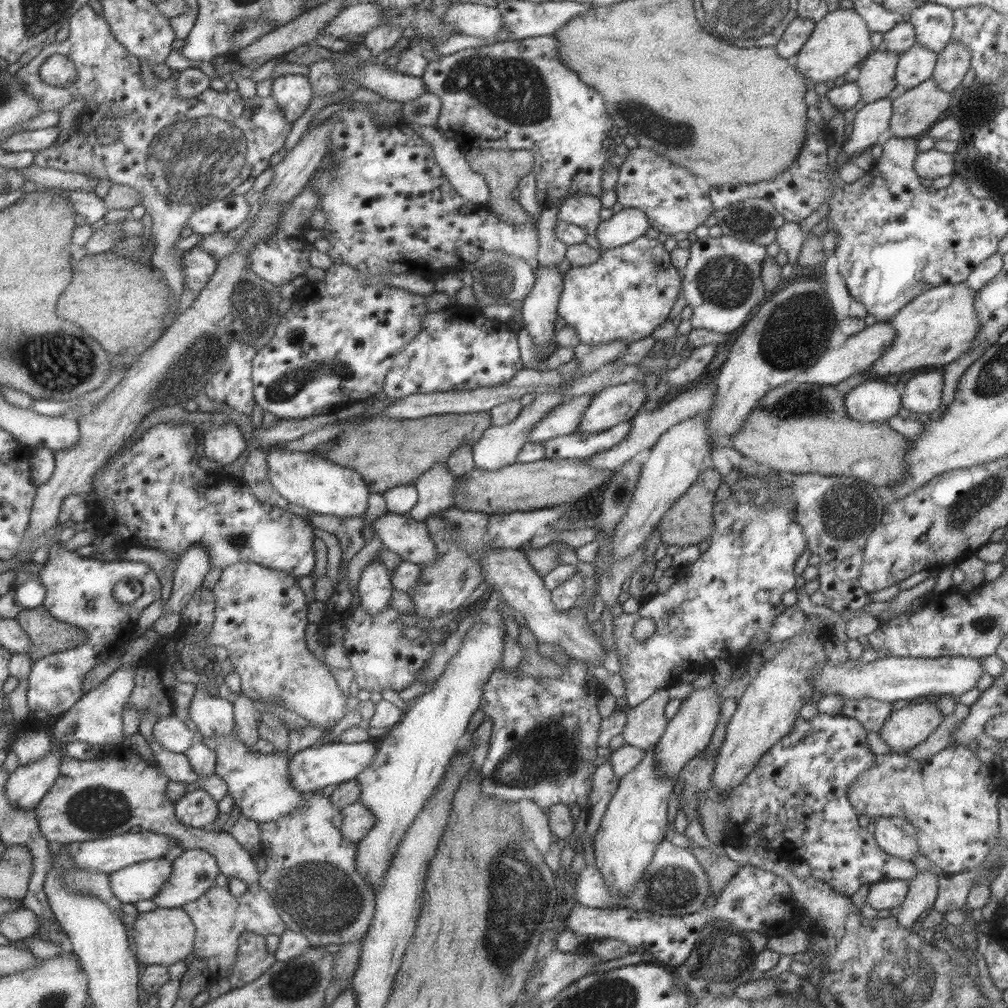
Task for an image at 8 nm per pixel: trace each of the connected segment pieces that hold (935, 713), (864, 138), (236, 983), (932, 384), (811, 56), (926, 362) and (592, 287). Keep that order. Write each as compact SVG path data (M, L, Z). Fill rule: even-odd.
M912 701L893 711L876 733L893 753L901 753L925 740L942 718L934 703Z
M888 97L864 103L855 113L851 134L841 144L843 152L859 154L877 142L879 134L888 128L892 113L891 103Z
M241 931L236 959L225 980L231 989L243 987L259 978L275 961L275 957L265 950L264 936L253 931Z
M923 372L915 374L908 380L900 396L901 405L905 410L916 414L937 414L943 387L942 373Z
M832 7L819 22L814 24L814 30L809 39L803 43L796 54L793 66L799 74L807 76L814 83L822 83L841 76L863 60L875 49L870 40L870 33L854 9Z
M963 282L941 284L920 292L884 322L894 330L889 346L865 370L869 377L900 374L923 366L938 369L965 354L978 331L978 316L973 306L974 291Z
M641 236L615 248L602 249L601 256L587 266L570 266L563 275L561 296L556 308L563 318L578 334L581 343L598 345L622 340L627 344L640 338L649 337L660 323L668 322L667 314L673 302L679 297L680 288L677 269L671 264L669 253L663 249L662 238Z

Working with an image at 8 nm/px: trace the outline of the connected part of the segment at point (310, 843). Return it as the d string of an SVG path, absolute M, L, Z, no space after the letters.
M317 790L312 791L298 807L283 816L272 821L258 822L265 870L256 884L273 899L275 909L286 929L305 936L311 948L326 944L347 944L363 937L374 914L373 889L363 881L355 867L357 846L345 841L339 829L331 825L334 810L336 809L330 803L330 797L323 795L322 790Z

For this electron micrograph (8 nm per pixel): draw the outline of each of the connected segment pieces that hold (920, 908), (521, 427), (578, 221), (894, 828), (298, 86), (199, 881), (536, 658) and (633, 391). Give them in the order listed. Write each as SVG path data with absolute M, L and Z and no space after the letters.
M917 871L908 884L909 890L899 906L899 914L896 917L896 922L907 930L915 926L916 920L922 917L924 910L933 907L938 892L937 875Z
M549 390L545 394L534 394L533 402L523 407L509 424L503 424L503 426L499 427L493 425L486 428L483 436L473 444L471 449L474 466L485 470L495 470L515 463L518 450L521 449L527 435L529 435L529 429L537 424L548 411L558 406L563 401L563 397L565 397L565 394L561 390Z
M573 193L565 196L556 218L582 228L586 234L584 243L591 248L600 249L594 234L601 221L601 209L599 197L587 193Z
M904 816L875 819L873 836L881 851L895 857L895 859L912 861L919 851L917 831Z
M285 74L272 79L270 95L290 123L303 114L313 97L309 79L301 74Z
M183 849L171 862L169 880L150 900L158 908L182 908L213 888L219 874L213 856L198 849Z
M526 624L519 626L518 642L521 644L521 650L523 650L523 658L517 666L519 678L559 677L560 667L553 660L544 658L538 653L537 641Z
M627 382L607 386L587 404L577 427L577 434L597 434L627 422L647 400L643 382Z

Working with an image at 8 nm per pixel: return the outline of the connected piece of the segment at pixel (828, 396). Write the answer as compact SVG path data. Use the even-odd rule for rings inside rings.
M785 381L769 390L743 420L743 426L731 434L729 447L741 456L752 458L761 466L769 466L782 475L821 473L852 476L873 486L889 486L904 473L904 454L909 450L909 438L889 429L883 422L857 422L847 416L844 396L834 386Z

